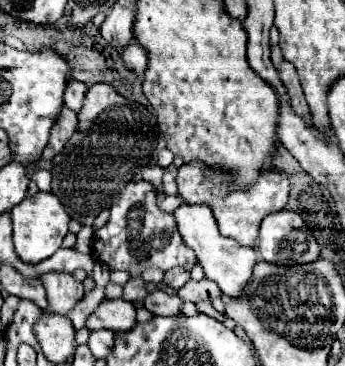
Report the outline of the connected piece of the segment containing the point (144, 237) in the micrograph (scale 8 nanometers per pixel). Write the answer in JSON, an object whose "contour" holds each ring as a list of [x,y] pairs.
{"contour":[[[136,181],[130,183],[118,197],[118,201],[110,207],[110,219],[108,223],[94,233],[94,253],[100,257],[102,263],[114,267],[114,269],[128,269],[134,277],[140,275],[146,267],[158,267],[162,271],[170,271],[172,267],[186,267],[192,269],[196,263],[194,251],[184,245],[178,229],[174,213],[164,213],[156,203],[156,189],[148,181]]]}

